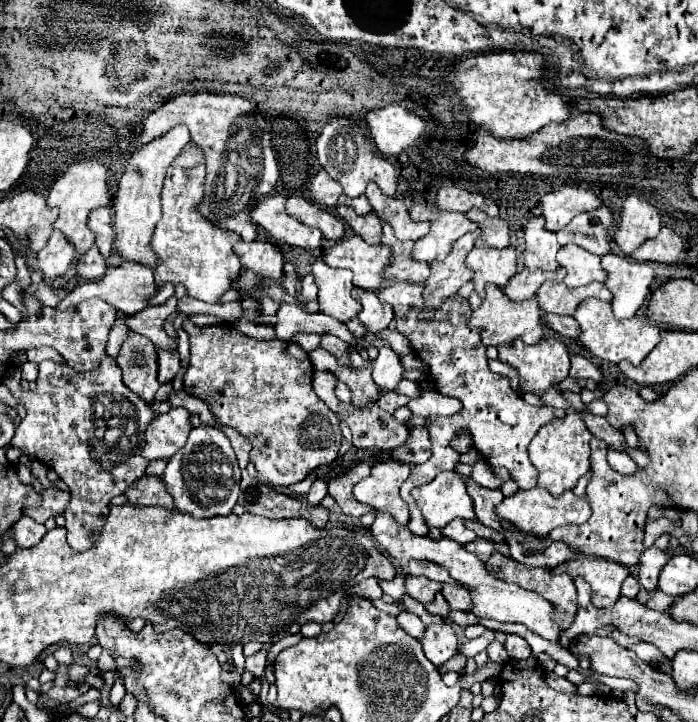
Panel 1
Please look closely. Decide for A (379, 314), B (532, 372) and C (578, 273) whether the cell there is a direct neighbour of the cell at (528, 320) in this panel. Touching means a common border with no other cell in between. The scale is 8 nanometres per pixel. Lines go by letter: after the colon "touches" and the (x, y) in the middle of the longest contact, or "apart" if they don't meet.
A: apart
B: touches (521, 340)
C: apart

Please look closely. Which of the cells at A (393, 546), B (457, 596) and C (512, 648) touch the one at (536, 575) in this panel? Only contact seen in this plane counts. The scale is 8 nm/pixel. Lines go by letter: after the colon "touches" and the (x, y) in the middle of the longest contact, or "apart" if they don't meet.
A: touches (527, 590)
B: apart
C: apart

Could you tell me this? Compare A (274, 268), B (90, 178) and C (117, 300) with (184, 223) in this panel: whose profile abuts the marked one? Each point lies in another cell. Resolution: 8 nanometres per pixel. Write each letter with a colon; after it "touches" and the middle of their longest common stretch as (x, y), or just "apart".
A: touches (237, 255)
B: apart
C: touches (154, 280)

